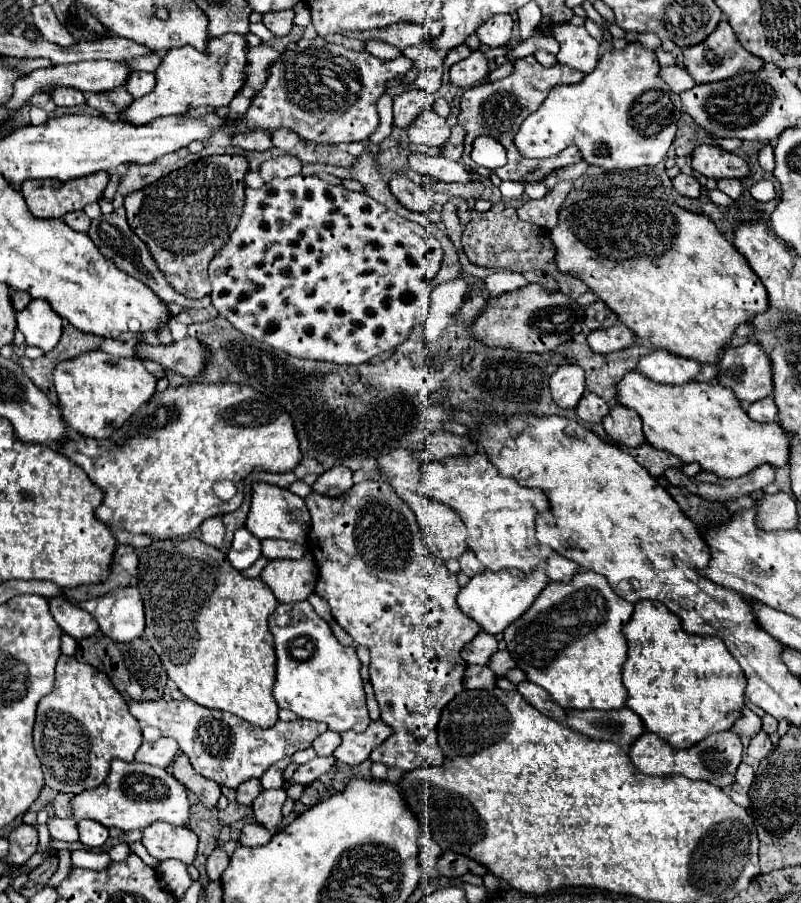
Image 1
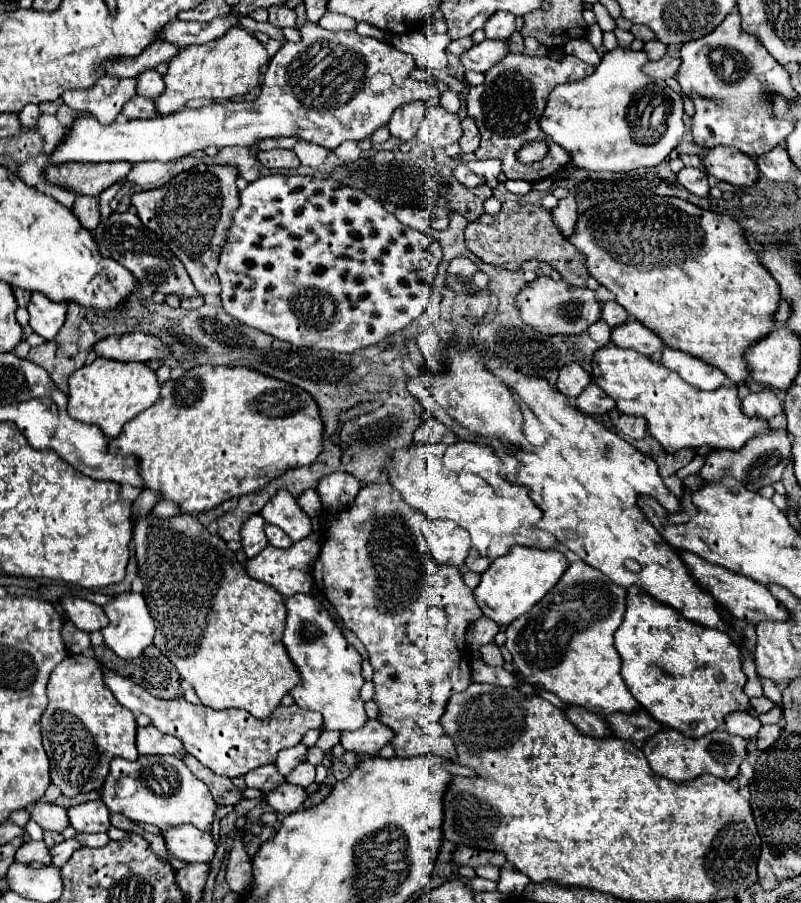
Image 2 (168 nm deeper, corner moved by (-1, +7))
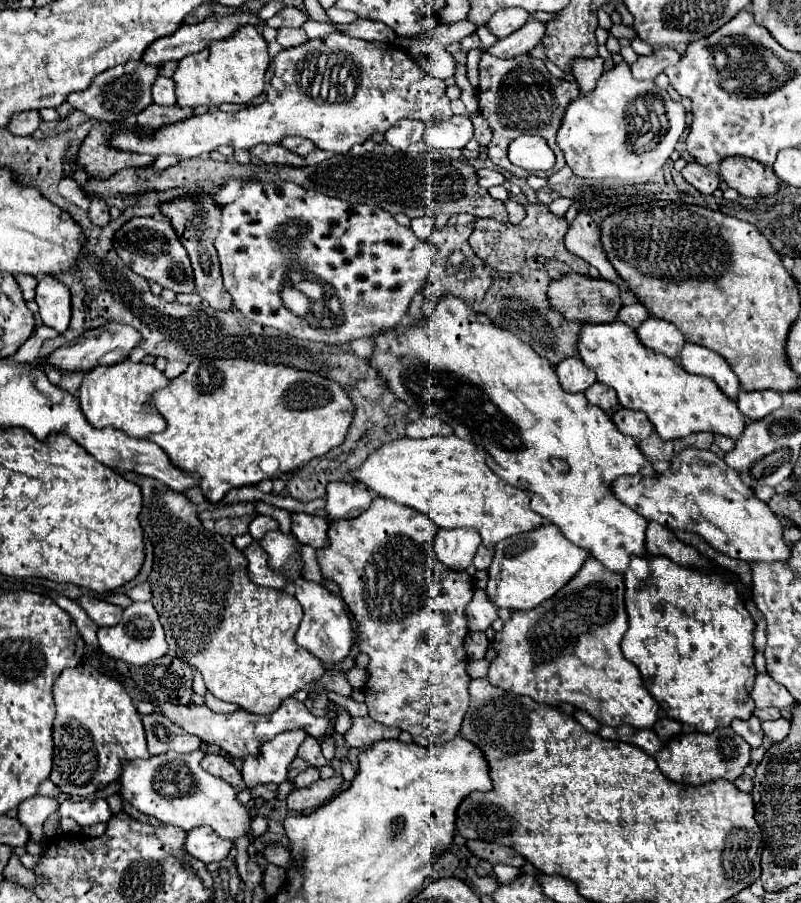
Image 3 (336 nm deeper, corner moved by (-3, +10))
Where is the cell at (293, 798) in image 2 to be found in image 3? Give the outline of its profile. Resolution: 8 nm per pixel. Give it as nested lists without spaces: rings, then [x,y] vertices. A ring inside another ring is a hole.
[[[335,775],[329,779],[319,779],[305,789],[293,789],[291,795],[287,797],[287,807],[293,811],[317,809],[337,795],[341,783],[343,783],[343,777]]]

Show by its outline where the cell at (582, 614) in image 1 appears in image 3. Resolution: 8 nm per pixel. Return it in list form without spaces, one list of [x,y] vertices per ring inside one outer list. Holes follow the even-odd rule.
[[[587,561],[581,573],[545,605],[531,610],[513,610],[503,623],[503,629],[495,633],[493,649],[497,657],[489,665],[487,679],[491,685],[511,691],[515,695],[527,695],[537,703],[559,707],[559,703],[571,703],[581,711],[587,711],[601,725],[619,727],[647,727],[651,729],[659,719],[659,703],[645,689],[639,669],[625,659],[621,651],[621,639],[627,631],[627,611],[623,605],[623,575],[603,567],[601,561]]]

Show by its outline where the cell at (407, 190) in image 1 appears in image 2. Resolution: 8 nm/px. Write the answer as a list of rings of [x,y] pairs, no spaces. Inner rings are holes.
[[[397,206],[395,208],[395,216],[399,218],[399,222],[417,228],[421,232],[431,232],[431,212],[429,210],[415,210],[409,206]]]

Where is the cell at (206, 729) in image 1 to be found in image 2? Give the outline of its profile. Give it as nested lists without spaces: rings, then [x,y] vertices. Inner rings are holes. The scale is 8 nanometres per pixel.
[[[105,668],[105,684],[111,688],[113,696],[119,700],[121,706],[131,710],[135,716],[139,714],[149,716],[155,728],[171,736],[177,736],[183,742],[187,754],[195,756],[203,766],[211,768],[215,774],[223,774],[227,778],[245,776],[249,770],[255,770],[263,764],[273,764],[283,748],[297,746],[307,730],[323,726],[323,716],[319,716],[319,712],[297,708],[297,704],[289,708],[277,706],[277,710],[269,718],[257,720],[245,710],[235,710],[235,708],[213,710],[203,704],[191,704],[185,698],[173,698],[173,700],[153,698],[147,690],[143,690],[135,682],[107,668]]]

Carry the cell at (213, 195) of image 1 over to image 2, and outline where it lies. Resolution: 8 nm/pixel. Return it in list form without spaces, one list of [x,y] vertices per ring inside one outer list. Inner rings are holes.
[[[203,164],[193,170],[185,170],[177,174],[171,182],[137,192],[131,196],[131,204],[139,220],[155,232],[171,252],[183,262],[187,274],[191,276],[195,288],[201,296],[219,294],[219,280],[215,274],[219,252],[225,244],[227,230],[225,222],[239,208],[239,190],[237,190],[237,166],[231,164]],[[223,228],[223,230],[219,230]]]

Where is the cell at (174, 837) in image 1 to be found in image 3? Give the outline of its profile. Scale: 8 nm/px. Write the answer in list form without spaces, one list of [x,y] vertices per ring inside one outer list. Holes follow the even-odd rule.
[[[209,827],[191,829],[187,833],[187,839],[185,839],[185,851],[191,857],[203,861],[205,865],[221,863],[223,859],[227,859],[231,847],[233,847],[231,841],[225,841],[225,839],[217,837],[213,833],[213,829],[209,829]]]

